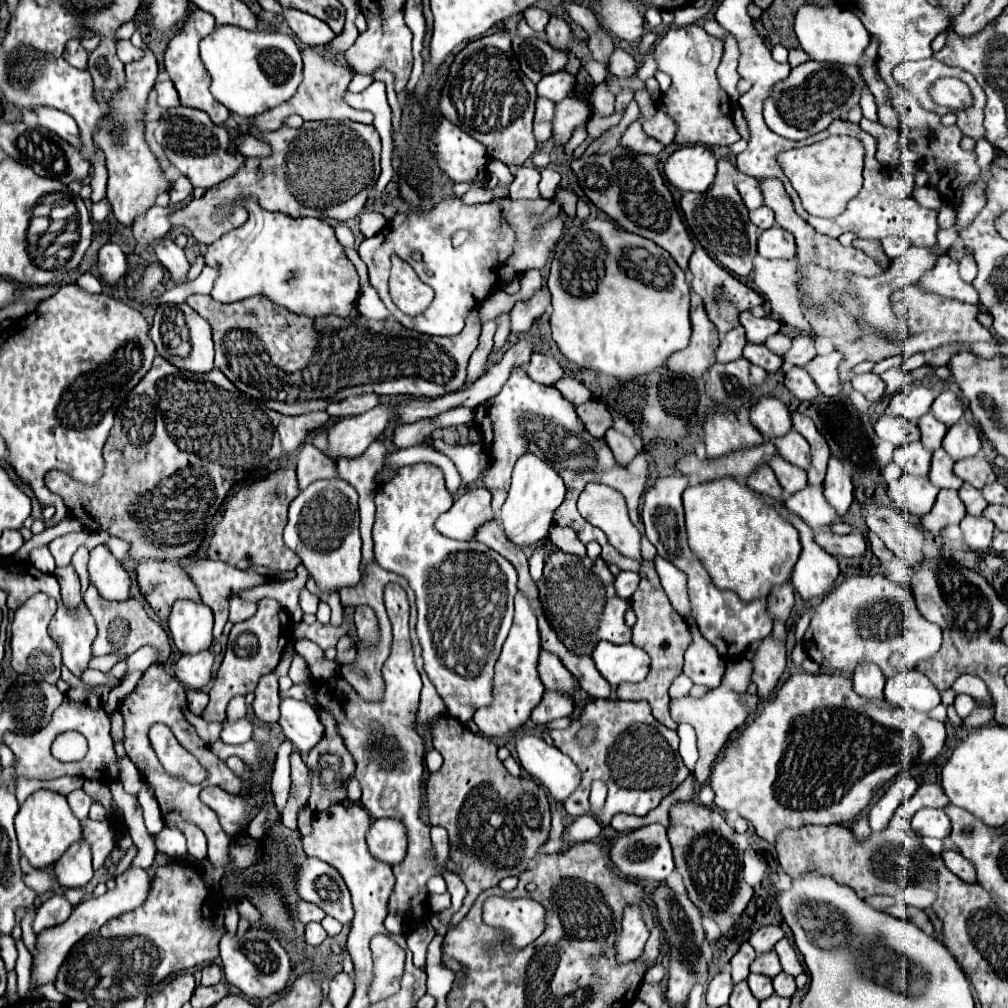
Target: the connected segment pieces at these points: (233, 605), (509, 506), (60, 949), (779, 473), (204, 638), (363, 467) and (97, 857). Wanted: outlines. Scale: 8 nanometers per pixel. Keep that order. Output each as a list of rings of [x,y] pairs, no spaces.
[[[234,597],[234,602],[229,603],[229,621],[233,624],[248,620],[256,612],[256,602],[246,602]]]
[[[532,452],[520,456],[512,472],[512,486],[510,486],[508,498],[500,510],[500,520],[506,536],[516,546],[532,546],[544,540],[548,536],[548,528],[552,526],[552,516],[556,508],[564,500],[564,494],[566,494],[564,480],[546,460],[538,458]]]
[[[130,866],[124,874],[120,874],[116,878],[116,888],[114,890],[108,890],[104,896],[98,896],[98,898],[86,898],[82,900],[74,912],[72,912],[72,918],[68,918],[66,922],[58,924],[58,926],[52,926],[48,930],[44,930],[38,940],[36,940],[36,956],[34,956],[34,974],[32,974],[32,988],[30,988],[30,998],[36,998],[36,986],[40,984],[46,984],[46,982],[52,982],[58,974],[58,968],[62,966],[62,962],[66,960],[68,952],[72,950],[72,946],[84,938],[86,934],[102,928],[108,920],[112,918],[118,918],[134,908],[138,908],[146,896],[148,896],[148,890],[150,890],[150,878],[146,874],[146,870],[142,868],[136,868],[136,866]]]
[[[774,456],[770,458],[768,466],[774,470],[780,486],[784,488],[784,492],[796,492],[796,490],[802,490],[806,486],[806,472],[800,470],[798,466],[786,462],[784,458],[780,456]]]
[[[178,600],[168,616],[168,628],[176,648],[186,652],[200,652],[212,644],[212,610],[204,602]]]
[[[374,440],[364,454],[356,458],[336,458],[340,478],[346,480],[358,492],[360,504],[360,534],[362,534],[362,570],[374,558],[372,556],[372,524],[374,524],[374,490],[372,480],[376,472],[382,468],[388,456],[388,448]]]
[[[88,820],[84,824],[84,838],[90,844],[94,868],[98,870],[104,864],[104,860],[110,856],[110,852],[114,850],[114,846],[116,846],[114,832],[112,832],[112,828],[110,828],[110,824],[106,820],[102,820],[102,822]]]

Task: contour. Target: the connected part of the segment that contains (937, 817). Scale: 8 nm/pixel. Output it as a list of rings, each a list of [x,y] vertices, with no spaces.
[[[922,808],[912,820],[912,828],[918,836],[930,836],[938,840],[944,840],[950,834],[948,816],[938,808]]]

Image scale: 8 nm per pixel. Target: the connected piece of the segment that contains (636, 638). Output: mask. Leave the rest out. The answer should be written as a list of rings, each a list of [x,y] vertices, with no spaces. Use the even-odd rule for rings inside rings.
[[[648,562],[648,570],[644,570],[644,574],[640,574],[640,578],[642,578],[640,586],[630,598],[630,606],[638,618],[636,624],[632,626],[632,644],[636,644],[644,652],[648,652],[648,656],[652,658],[652,670],[644,682],[620,684],[616,694],[620,700],[646,700],[658,722],[662,722],[666,728],[676,728],[676,722],[672,720],[670,710],[668,710],[670,708],[668,686],[672,684],[672,678],[676,678],[676,674],[680,674],[680,670],[682,670],[682,656],[690,642],[690,634],[688,634],[688,626],[686,626],[684,618],[680,614],[676,614],[676,610],[668,602],[668,596],[664,594],[662,586],[656,578],[656,572],[652,570],[652,562]]]

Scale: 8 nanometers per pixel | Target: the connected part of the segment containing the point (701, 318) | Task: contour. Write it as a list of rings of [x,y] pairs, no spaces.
[[[692,294],[690,322],[692,322],[690,344],[668,358],[668,368],[672,372],[680,372],[688,376],[704,376],[706,370],[714,364],[714,352],[720,340],[716,326],[712,326],[712,322],[708,320],[704,302],[694,294]]]

